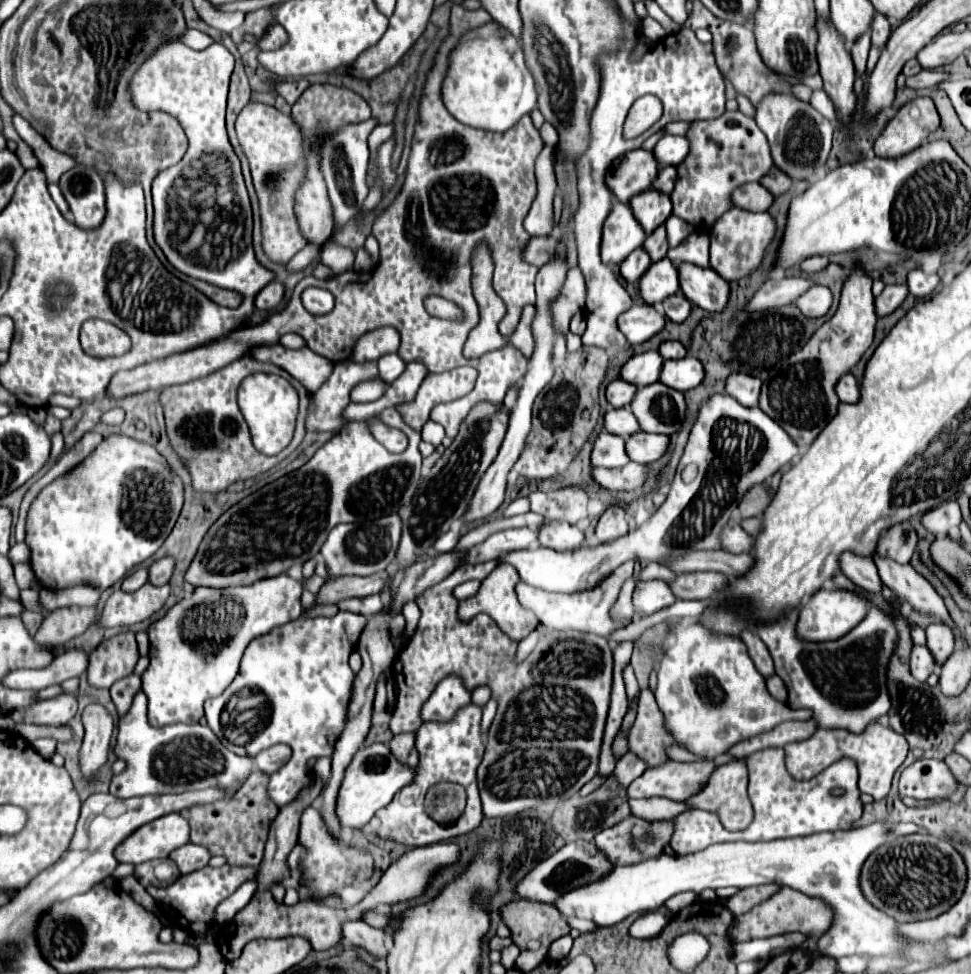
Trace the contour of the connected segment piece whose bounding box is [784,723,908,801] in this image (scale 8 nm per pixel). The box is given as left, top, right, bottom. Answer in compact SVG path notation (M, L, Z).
M876 723L876 725L868 725L868 729L864 729L864 733L848 733L846 729L818 729L810 739L788 743L784 747L784 751L786 751L786 767L788 767L790 775L798 781L816 777L818 773L822 773L826 767L840 761L842 757L852 759L858 767L860 791L872 795L878 801L888 795L892 777L908 755L908 743L892 727Z

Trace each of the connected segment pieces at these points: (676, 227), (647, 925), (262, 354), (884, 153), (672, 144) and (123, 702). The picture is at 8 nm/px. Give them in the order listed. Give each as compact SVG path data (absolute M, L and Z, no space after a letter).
M672 215L666 221L666 231L668 231L668 243L670 243L670 247L676 247L676 245L680 245L680 241L684 241L684 237L688 237L688 233L694 231L694 227L688 225L686 221L682 221L680 217Z
M660 907L656 913L638 917L634 921L634 925L630 927L630 935L636 939L648 939L652 935L658 935L664 929L664 925L668 923L664 917L664 911L666 911L666 907Z
M280 343L264 345L264 349L252 349L248 353L256 361L272 361L272 365L282 367L294 379L298 379L310 393L314 393L330 377L330 361L314 353L312 349L286 349Z
M930 97L912 99L888 121L874 143L874 151L880 157L902 157L922 145L938 127L940 117L934 101Z
M664 135L652 153L656 153L656 161L660 161L660 165L678 165L688 155L688 139Z
M128 675L120 681L116 681L110 687L110 693L116 693L116 711L118 717L124 717L124 713L128 713L134 695L140 691L140 677L138 675Z

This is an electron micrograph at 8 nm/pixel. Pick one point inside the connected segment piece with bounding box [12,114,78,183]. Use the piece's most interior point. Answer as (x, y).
(53, 163)

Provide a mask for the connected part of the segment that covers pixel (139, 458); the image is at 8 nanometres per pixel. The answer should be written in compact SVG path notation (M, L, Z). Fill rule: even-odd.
M114 433L102 439L102 443L74 469L46 485L30 505L26 521L30 567L42 589L92 585L104 591L162 547L180 515L182 503L184 485L168 467L166 457L150 443Z

